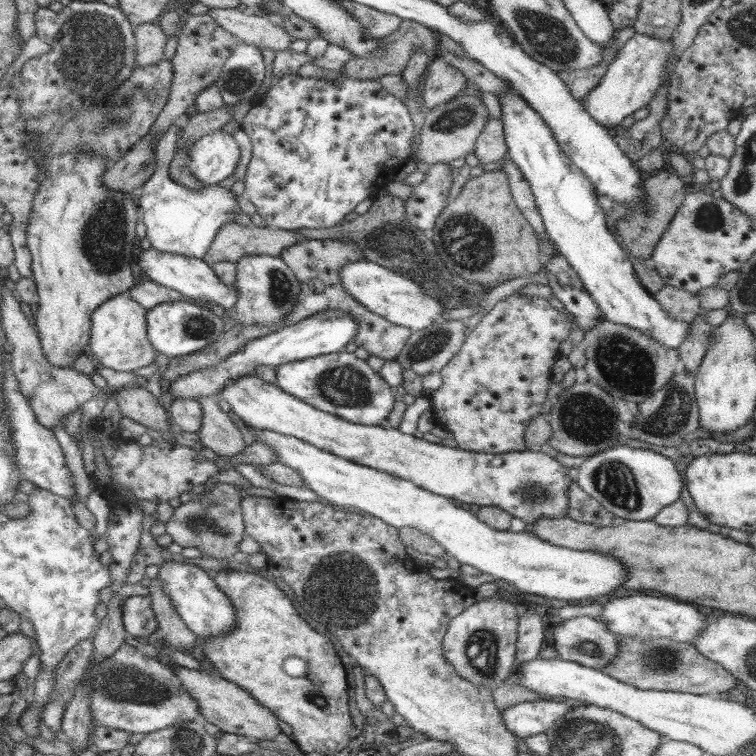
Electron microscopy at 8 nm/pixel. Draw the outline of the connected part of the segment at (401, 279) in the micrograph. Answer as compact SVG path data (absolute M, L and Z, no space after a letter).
M359 260L349 262L340 271L340 286L348 291L365 309L371 310L392 324L404 326L411 331L424 330L433 324L440 324L447 306L436 297L426 294L416 282L404 275L396 274L380 264Z

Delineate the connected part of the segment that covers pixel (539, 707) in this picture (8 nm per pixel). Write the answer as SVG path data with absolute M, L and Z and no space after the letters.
M538 700L509 706L501 712L505 727L520 741L527 736L545 733L554 722L562 718L570 707L564 702Z

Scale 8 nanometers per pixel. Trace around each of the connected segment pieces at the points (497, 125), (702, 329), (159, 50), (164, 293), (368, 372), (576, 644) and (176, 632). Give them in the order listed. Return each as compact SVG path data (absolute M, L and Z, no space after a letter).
M490 114L484 125L482 134L478 135L474 154L482 164L498 163L507 157L504 139L503 122L499 115Z
M707 310L703 314L699 314L692 323L689 323L690 330L687 339L678 350L680 365L691 374L695 374L699 369L707 353L706 344L713 334L712 326L704 319L706 313Z
M155 22L132 27L136 39L136 62L138 66L153 65L165 58L165 46L168 38L161 29L161 25Z
M139 280L138 284L134 283L134 287L126 293L143 306L145 309L150 310L163 302L180 302L187 300L183 294L176 290L166 288L152 280Z
M340 350L335 353L293 360L276 366L275 384L284 392L335 415L344 421L360 425L383 425L398 397L393 389L364 359Z
M578 616L554 628L552 647L563 660L598 670L608 667L618 655L618 639L595 618Z
M157 576L151 581L149 597L158 632L172 648L187 652L198 642L196 635L186 627L174 610L171 598L165 593L163 580Z

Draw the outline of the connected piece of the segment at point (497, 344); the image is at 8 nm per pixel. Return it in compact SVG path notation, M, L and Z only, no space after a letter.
M515 294L498 301L466 335L460 350L440 371L442 385L429 397L438 418L436 425L451 432L458 448L465 451L488 454L525 451L524 433L547 399L552 366L562 356L560 344L572 332L567 316L552 308L545 298Z

